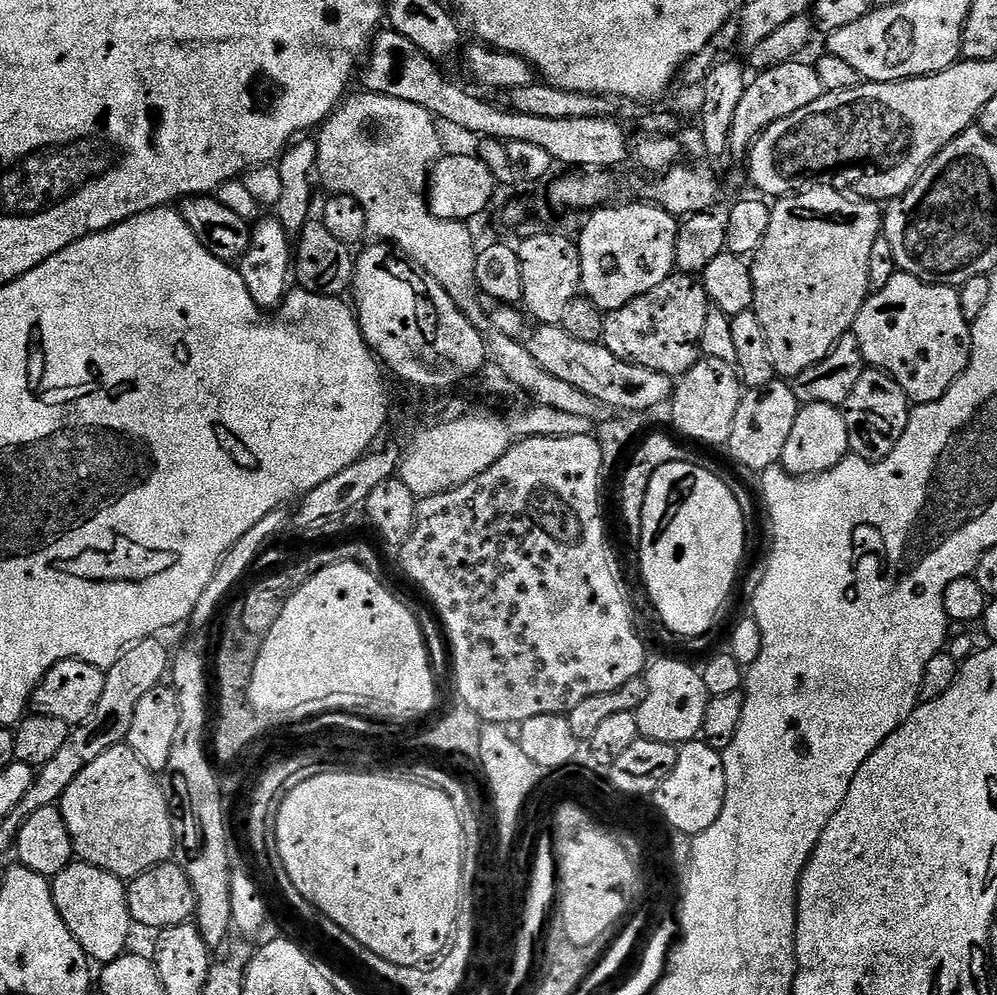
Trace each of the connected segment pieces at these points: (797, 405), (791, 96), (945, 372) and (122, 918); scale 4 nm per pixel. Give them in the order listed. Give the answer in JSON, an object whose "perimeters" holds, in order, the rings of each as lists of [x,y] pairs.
{"perimeters":[[[[777,378],[766,382],[766,386],[747,389],[734,418],[734,430],[730,430],[727,451],[732,451],[733,458],[755,474],[777,467],[782,458],[782,450],[790,439],[794,418],[798,418],[801,407],[801,402],[794,398],[794,390],[787,379]]],[[[797,58],[782,66],[767,68],[765,72],[756,72],[754,78],[751,77],[747,90],[742,94],[742,102],[738,102],[738,110],[734,110],[734,126],[730,126],[733,153],[747,153],[756,137],[774,122],[802,110],[802,106],[810,106],[810,102],[818,102],[818,98],[824,96],[818,70],[811,63],[803,64],[802,61]]],[[[899,270],[883,290],[864,301],[854,331],[865,365],[894,378],[913,405],[942,398],[970,362],[972,325],[962,314],[959,291],[946,284],[927,284]]],[[[73,862],[54,877],[51,886],[58,914],[62,914],[70,934],[74,934],[89,961],[103,966],[125,955],[124,947],[132,936],[134,921],[128,905],[128,889],[121,877],[93,864]]]]}

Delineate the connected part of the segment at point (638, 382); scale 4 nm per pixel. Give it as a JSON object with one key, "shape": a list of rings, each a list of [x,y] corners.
{"shape":[[[536,324],[534,330],[527,333],[526,343],[530,355],[538,361],[542,370],[546,370],[546,374],[554,374],[554,378],[574,386],[574,390],[582,390],[582,394],[598,398],[598,402],[617,413],[648,414],[651,408],[659,404],[667,405],[671,401],[673,377],[646,370],[646,366],[631,364],[622,358],[614,358],[603,342],[581,342],[566,334],[566,330],[558,324]]]}

